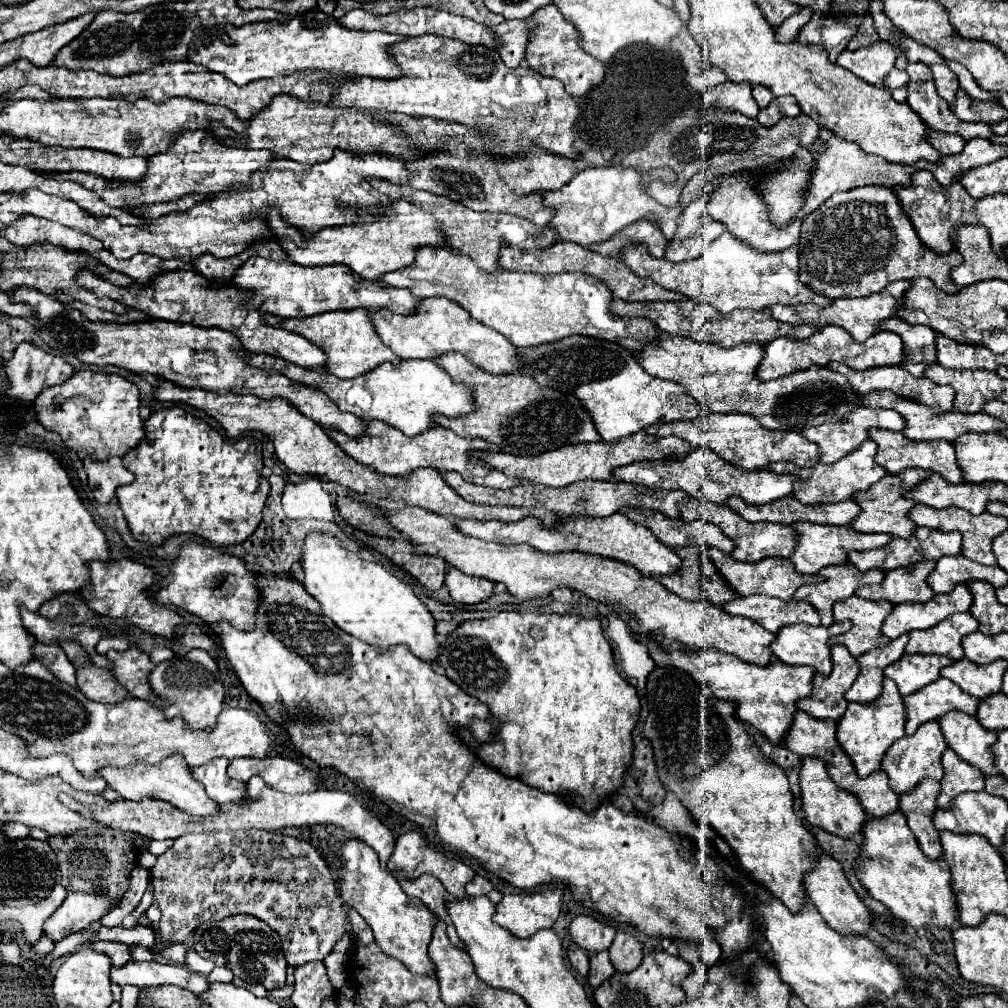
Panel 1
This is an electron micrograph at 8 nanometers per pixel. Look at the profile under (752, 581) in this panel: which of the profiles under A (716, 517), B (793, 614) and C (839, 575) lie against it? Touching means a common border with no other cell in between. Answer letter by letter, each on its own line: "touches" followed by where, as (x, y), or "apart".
A: touches (757, 560)
B: touches (766, 596)
C: touches (798, 589)

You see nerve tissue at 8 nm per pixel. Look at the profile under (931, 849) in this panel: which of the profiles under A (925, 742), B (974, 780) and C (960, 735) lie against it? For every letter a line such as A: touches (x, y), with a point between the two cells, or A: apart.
A: touches (918, 784)
B: touches (937, 794)
C: apart

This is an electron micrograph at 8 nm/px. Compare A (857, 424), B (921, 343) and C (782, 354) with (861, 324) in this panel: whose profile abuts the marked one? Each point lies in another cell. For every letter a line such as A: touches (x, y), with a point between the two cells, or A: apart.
A: apart
B: touches (885, 320)
C: touches (849, 332)

